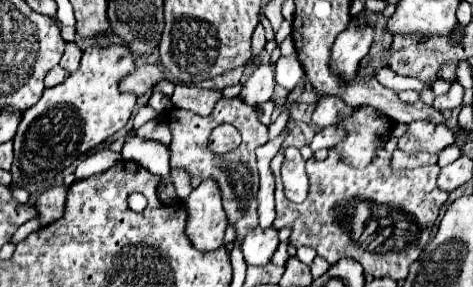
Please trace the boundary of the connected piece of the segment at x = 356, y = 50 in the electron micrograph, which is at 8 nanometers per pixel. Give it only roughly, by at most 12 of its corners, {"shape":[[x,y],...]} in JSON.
{"shape":[[354,21],[336,37],[330,67],[340,81],[358,73],[374,27]]}

